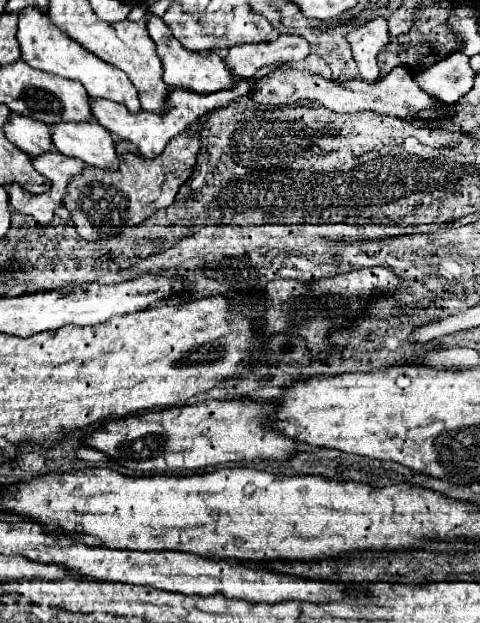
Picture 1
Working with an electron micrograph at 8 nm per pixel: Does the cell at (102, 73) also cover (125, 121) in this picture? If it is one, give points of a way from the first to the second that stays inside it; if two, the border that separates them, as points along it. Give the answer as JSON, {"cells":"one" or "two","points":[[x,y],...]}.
{"cells":"two","points":[[90,98],[108,99],[109,101],[126,105],[127,109],[133,113],[138,113],[141,109]]}

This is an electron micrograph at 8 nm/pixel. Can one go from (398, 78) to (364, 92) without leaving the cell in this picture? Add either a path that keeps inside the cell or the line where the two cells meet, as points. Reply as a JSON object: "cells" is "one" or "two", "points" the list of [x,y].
{"cells":"one","points":[[382,90]]}

